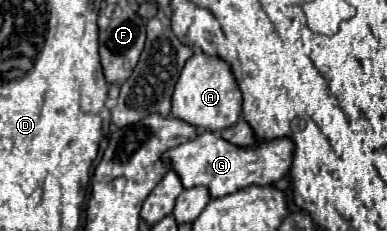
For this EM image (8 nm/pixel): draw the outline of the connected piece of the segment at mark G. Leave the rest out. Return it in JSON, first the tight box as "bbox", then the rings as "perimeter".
{"bbox":[161,132,293,198],"perimeter":[[[199,132],[197,138],[187,140],[171,150],[167,150],[161,160],[169,164],[169,170],[173,170],[183,188],[195,188],[205,186],[211,194],[211,198],[233,194],[247,186],[271,186],[273,182],[281,180],[291,166],[293,156],[293,142],[289,138],[277,138],[271,142],[263,142],[257,148],[239,148],[229,142],[225,142],[221,136],[213,132]]]}

